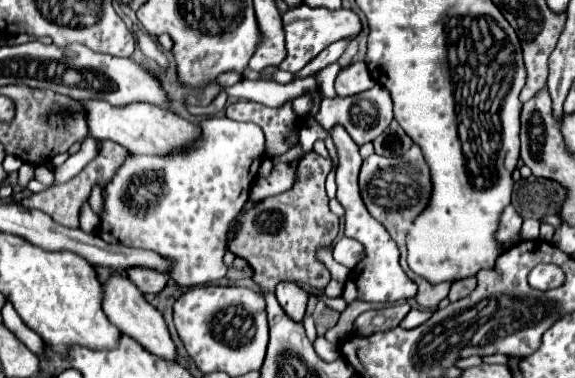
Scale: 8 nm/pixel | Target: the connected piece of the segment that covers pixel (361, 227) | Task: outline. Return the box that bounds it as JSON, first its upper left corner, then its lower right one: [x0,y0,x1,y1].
[331,124,417,302]

